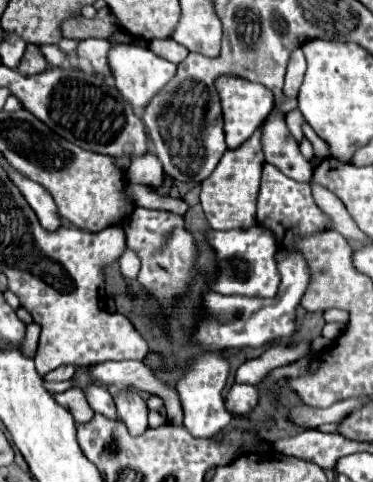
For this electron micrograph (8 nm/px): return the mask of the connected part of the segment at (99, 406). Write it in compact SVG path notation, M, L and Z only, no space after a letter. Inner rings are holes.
M90 383L88 389L86 389L86 399L88 399L88 405L96 411L96 413L102 413L104 417L108 419L116 419L116 405L114 405L114 399L112 395L108 393L108 389L104 389L102 385L98 383Z

